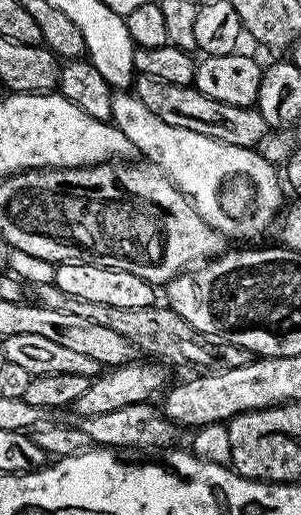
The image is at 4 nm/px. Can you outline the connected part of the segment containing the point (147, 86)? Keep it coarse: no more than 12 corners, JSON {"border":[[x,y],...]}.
{"border":[[139,75],[133,92],[162,122],[255,149],[258,107]]}

